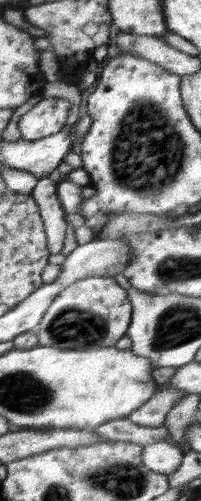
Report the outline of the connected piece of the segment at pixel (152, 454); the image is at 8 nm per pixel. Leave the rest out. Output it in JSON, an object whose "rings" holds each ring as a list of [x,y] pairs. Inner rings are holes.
{"rings":[[[161,442],[146,445],[142,451],[142,462],[151,471],[170,475],[181,465],[184,453],[179,447]]]}

